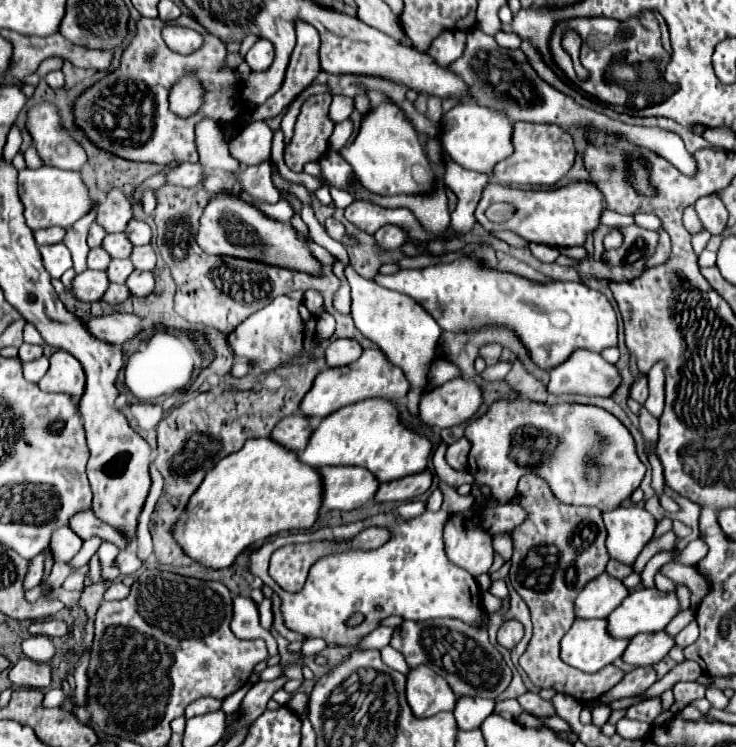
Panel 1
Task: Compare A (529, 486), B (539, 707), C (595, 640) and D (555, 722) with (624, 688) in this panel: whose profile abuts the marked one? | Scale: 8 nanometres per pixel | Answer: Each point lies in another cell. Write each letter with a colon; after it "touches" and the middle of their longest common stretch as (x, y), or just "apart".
A: touches (613, 686)
B: apart
C: apart
D: apart

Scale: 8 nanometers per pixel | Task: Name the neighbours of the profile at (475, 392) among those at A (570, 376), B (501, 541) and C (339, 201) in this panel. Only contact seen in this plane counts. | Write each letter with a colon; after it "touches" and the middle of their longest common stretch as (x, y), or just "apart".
A: apart
B: apart
C: apart

